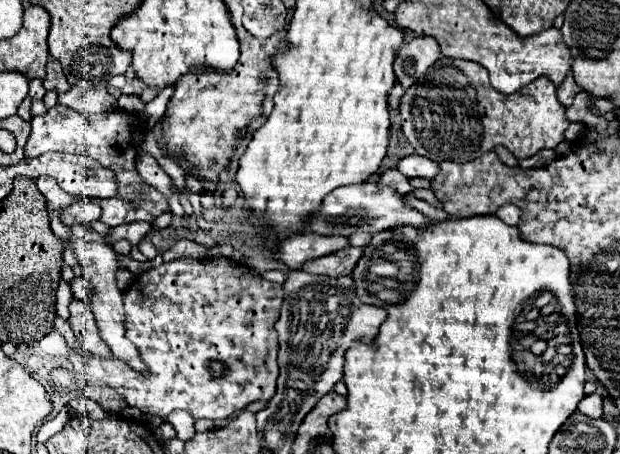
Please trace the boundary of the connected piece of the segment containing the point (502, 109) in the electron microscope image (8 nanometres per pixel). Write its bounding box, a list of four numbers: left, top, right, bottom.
[400,58,568,162]

